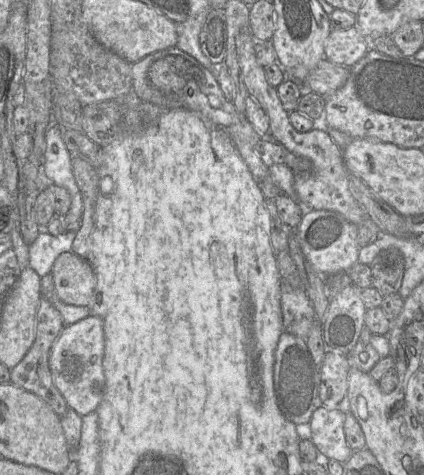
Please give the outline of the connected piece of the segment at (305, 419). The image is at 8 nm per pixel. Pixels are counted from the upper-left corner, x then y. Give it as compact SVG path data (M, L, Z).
M283 332L275 350L274 391L279 411L295 425L307 425L316 409L323 406L319 396L320 372L316 368L306 340Z

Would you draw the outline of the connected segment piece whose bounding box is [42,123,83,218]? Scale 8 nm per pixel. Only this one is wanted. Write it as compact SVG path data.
M52 124L45 133L46 150L43 158L42 173L46 183L65 188L71 196L68 212L81 218L83 199L72 170L72 156L67 149L58 124Z

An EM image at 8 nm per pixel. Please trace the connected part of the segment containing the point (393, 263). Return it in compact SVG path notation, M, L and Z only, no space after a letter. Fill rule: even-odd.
M388 248L381 251L369 264L373 283L383 296L398 293L405 272L403 254L397 248Z

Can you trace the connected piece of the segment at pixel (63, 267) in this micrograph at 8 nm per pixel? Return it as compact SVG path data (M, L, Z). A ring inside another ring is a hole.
M72 251L61 253L55 260L51 274L57 297L65 304L87 306L92 308L95 303L96 275L91 263Z

